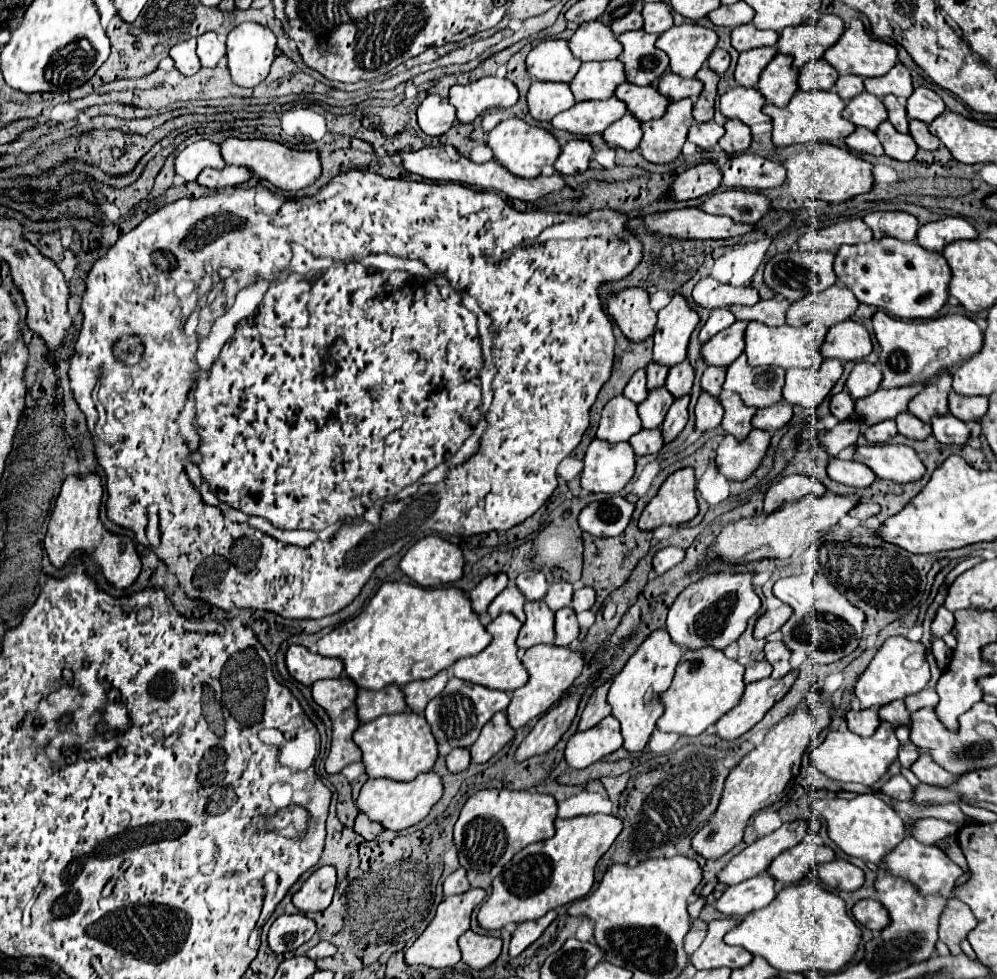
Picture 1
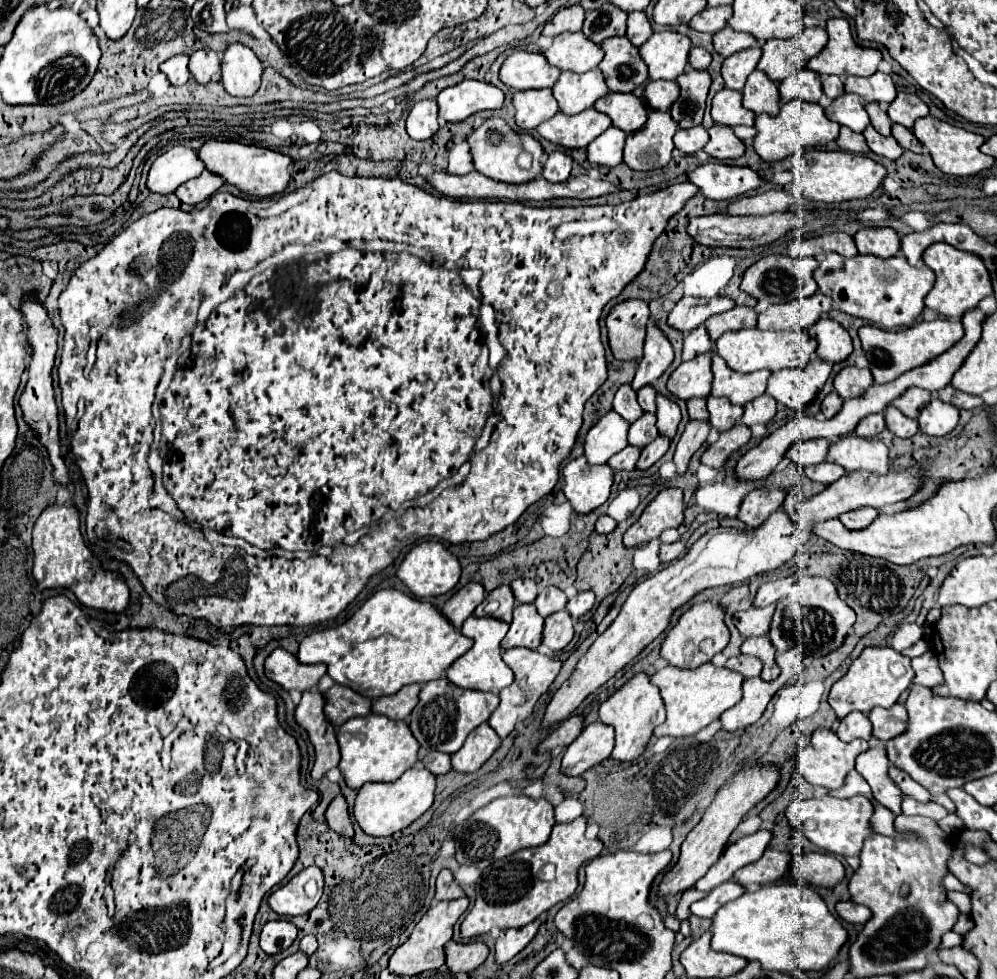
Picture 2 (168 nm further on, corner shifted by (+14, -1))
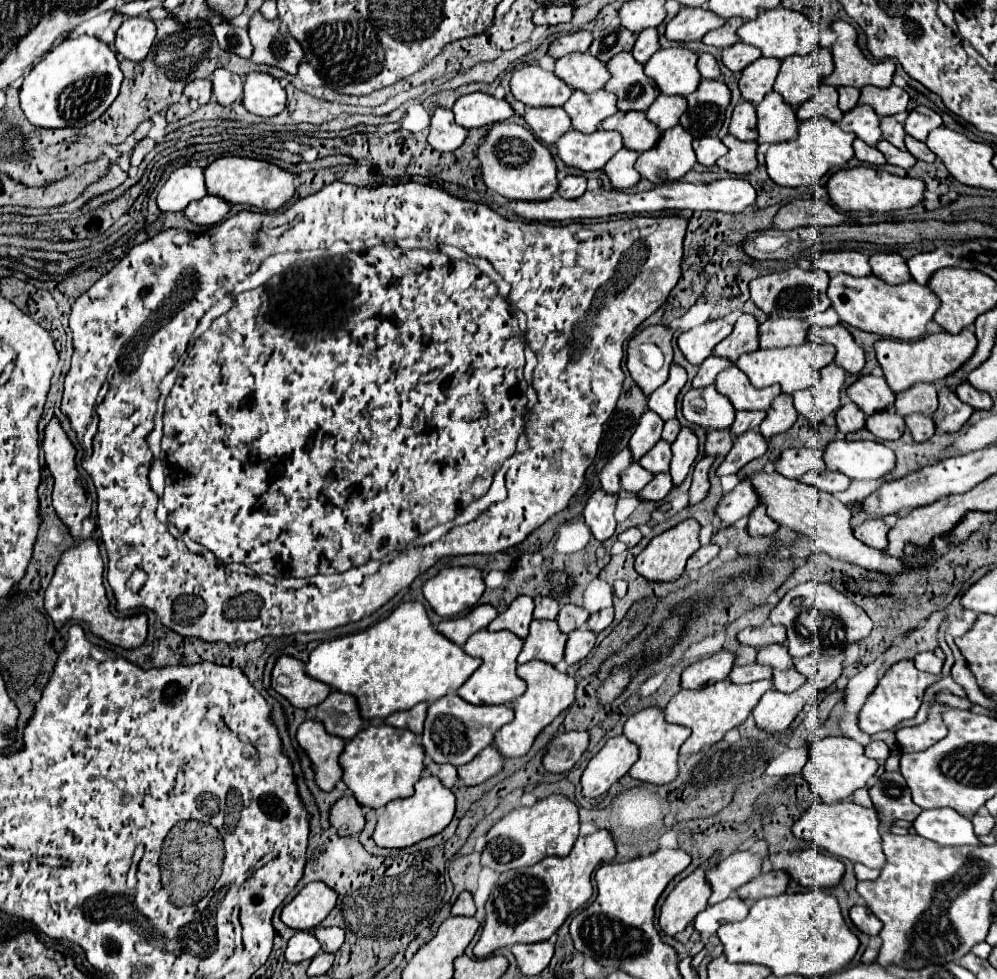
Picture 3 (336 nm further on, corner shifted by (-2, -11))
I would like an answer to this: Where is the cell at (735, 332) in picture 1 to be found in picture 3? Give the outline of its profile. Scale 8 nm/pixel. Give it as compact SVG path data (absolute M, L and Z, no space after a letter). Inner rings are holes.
M716 386L690 388L682 400L682 414L688 422L704 428L728 428L734 420L734 408L726 396L716 392Z

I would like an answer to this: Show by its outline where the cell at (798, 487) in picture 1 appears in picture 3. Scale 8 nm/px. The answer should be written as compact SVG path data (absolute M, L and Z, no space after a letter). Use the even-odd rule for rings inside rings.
M760 504L750 516L748 516L748 534L750 536L774 536L778 530L778 524L766 516L764 504Z

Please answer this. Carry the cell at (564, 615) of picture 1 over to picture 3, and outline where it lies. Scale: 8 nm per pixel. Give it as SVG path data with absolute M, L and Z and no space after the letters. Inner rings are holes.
M588 626L570 632L568 642L566 642L566 650L564 650L564 660L568 664L582 662L590 654L594 644L596 644L596 634L590 632Z

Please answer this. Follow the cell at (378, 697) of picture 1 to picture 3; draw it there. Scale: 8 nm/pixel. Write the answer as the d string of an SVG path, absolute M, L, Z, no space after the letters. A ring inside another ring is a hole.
M336 690L318 706L316 720L322 720L330 734L340 736L344 740L352 740L364 724L356 698Z

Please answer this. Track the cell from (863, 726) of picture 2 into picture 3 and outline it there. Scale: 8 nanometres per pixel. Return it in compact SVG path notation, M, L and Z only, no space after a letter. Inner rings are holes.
M874 740L874 742L870 742L870 744L864 748L864 752L866 752L870 758L886 760L886 758L888 758L888 754L890 754L890 748L888 748L882 740Z

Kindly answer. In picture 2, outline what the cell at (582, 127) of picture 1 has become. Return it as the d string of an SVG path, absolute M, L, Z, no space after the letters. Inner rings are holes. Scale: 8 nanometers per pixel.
M584 110L584 114L566 116L562 112L554 114L550 120L538 126L542 138L564 148L586 148L594 138L598 138L610 126L608 116L596 110Z

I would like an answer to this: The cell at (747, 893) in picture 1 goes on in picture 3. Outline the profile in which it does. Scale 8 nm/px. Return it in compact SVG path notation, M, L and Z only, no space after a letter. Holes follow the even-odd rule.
M730 896L724 902L718 902L714 906L706 906L696 918L694 928L700 934L716 934L716 930L726 922L738 922L748 916L748 902L744 902L738 896Z

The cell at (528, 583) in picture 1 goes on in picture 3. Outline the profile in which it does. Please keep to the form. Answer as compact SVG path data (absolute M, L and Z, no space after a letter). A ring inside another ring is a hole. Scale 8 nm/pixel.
M536 596L536 598L534 598L534 604L536 604L536 608L534 608L534 618L554 620L554 618L558 616L560 606L558 606L556 600L552 600L552 598L548 598L548 596Z

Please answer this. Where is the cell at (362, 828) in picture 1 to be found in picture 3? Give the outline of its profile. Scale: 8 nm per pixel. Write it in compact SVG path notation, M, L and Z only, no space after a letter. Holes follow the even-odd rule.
M344 796L332 806L330 824L340 836L354 836L364 830L366 820L362 814L362 806L356 802L354 796Z

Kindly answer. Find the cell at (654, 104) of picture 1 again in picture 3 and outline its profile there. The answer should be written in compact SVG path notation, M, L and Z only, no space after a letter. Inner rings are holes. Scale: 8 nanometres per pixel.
M616 112L614 116L606 118L600 126L604 130L618 130L624 138L626 148L646 152L660 138L660 130L646 118L646 112Z

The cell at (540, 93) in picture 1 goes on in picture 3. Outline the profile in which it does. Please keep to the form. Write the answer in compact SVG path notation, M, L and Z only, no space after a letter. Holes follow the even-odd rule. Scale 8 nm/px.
M526 108L524 120L532 134L546 146L554 144L564 132L570 130L570 118L564 108Z

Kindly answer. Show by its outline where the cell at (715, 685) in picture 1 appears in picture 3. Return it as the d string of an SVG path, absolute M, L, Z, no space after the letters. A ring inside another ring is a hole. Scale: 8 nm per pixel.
M720 680L716 684L708 684L698 690L682 688L678 694L674 694L670 698L670 702L664 710L668 722L682 724L692 730L690 738L680 746L680 752L694 754L704 746L712 746L712 744L720 742L728 730L740 726L750 716L750 712L758 704L760 696L768 688L772 688L772 680L758 680L758 682L750 682L750 684L734 684L730 680Z

